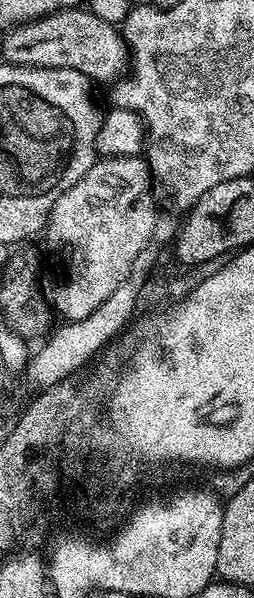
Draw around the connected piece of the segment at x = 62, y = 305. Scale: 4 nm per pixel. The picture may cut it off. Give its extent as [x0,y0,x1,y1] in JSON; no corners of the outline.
[44,156,160,322]

